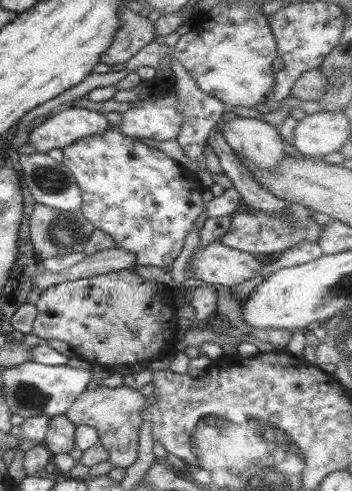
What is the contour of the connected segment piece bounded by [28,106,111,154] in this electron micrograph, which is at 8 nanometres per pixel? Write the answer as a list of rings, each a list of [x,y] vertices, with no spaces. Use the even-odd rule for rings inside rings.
[[[73,106],[33,129],[28,143],[46,154],[52,148],[66,148],[87,136],[102,134],[110,126],[104,113]]]

